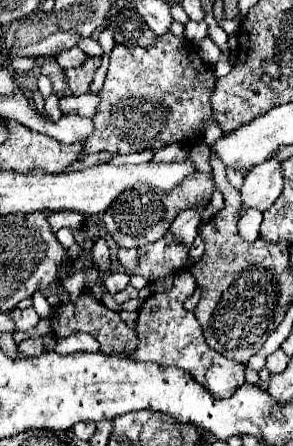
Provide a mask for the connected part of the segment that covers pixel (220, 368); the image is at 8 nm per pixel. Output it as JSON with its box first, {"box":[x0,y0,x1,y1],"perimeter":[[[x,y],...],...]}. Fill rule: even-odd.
{"box":[134,270,244,398],"perimeter":[[[184,270],[174,276],[174,286],[166,292],[156,292],[144,300],[138,312],[138,348],[134,352],[134,360],[142,362],[156,362],[162,366],[176,366],[186,370],[196,382],[200,382],[214,398],[228,398],[232,396],[240,384],[244,384],[244,366],[240,362],[228,360],[208,348],[202,336],[202,328],[194,316],[194,312],[184,310],[184,302],[196,290],[194,276]]]}

